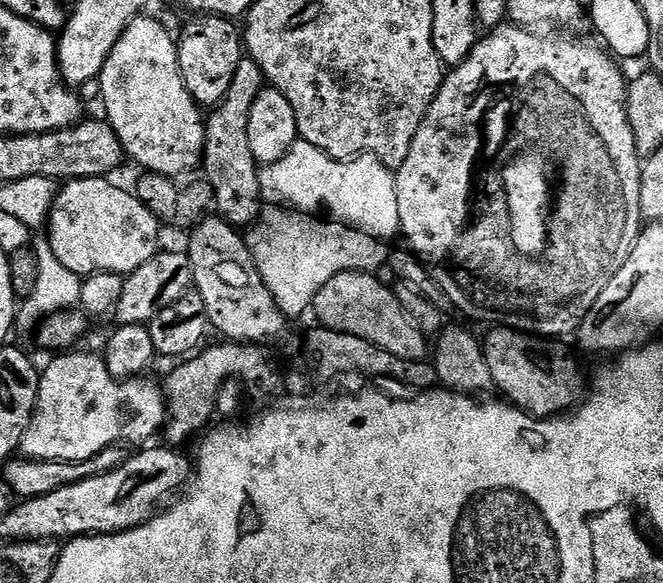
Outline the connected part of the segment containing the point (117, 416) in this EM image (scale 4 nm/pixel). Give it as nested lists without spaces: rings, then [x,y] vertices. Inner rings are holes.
[[[76,351],[57,355],[60,357],[50,361],[40,372],[36,410],[20,443],[20,452],[27,459],[82,462],[113,446],[143,445],[163,429],[164,390],[157,381],[155,384],[151,380],[151,375],[117,380],[108,373],[97,353],[95,356],[92,352]]]

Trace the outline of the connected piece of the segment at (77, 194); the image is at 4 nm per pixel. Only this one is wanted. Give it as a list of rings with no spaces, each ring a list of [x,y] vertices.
[[[103,176],[67,181],[57,191],[56,200],[48,215],[46,233],[48,232],[48,244],[52,247],[52,256],[66,271],[73,272],[79,278],[87,278],[96,272],[133,272],[138,270],[138,266],[142,266],[142,262],[150,262],[150,258],[161,247],[161,221],[129,189],[127,192],[110,181],[111,179]]]

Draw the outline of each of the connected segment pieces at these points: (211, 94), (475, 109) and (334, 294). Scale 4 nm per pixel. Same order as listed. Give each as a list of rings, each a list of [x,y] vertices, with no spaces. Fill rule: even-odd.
[[[196,14],[191,19],[180,36],[178,32],[178,66],[182,82],[186,82],[186,90],[190,90],[197,104],[211,110],[222,102],[222,98],[226,98],[226,90],[230,90],[230,82],[234,79],[234,70],[238,70],[238,62],[245,59],[246,48],[242,43],[241,29],[236,29],[229,17]]]
[[[505,22],[499,28],[493,28],[487,33],[488,37],[477,39],[474,50],[460,64],[455,65],[445,75],[444,81],[440,84],[438,94],[434,102],[426,110],[422,118],[422,126],[418,126],[418,134],[414,134],[414,142],[410,142],[410,150],[406,154],[406,162],[402,162],[400,168],[395,169],[396,189],[398,190],[398,218],[400,219],[400,232],[408,239],[407,247],[416,253],[416,257],[426,265],[432,274],[432,279],[444,291],[445,297],[449,301],[453,300],[464,312],[469,312],[472,316],[477,316],[480,320],[489,320],[489,325],[503,326],[505,328],[519,328],[521,332],[535,334],[545,338],[565,338],[577,331],[580,321],[598,302],[598,294],[610,286],[610,278],[622,270],[626,258],[630,258],[630,250],[634,250],[636,239],[642,231],[642,217],[640,215],[640,170],[642,167],[642,157],[636,149],[634,142],[634,130],[630,126],[628,117],[628,85],[629,81],[624,80],[620,73],[621,65],[614,59],[607,47],[601,46],[595,39],[592,40],[543,40],[540,36],[535,36],[535,31],[521,27],[515,22]]]
[[[357,270],[355,272],[339,272],[334,274],[312,300],[311,311],[316,312],[316,316],[321,325],[325,328],[333,328],[346,334],[358,334],[358,338],[366,338],[366,342],[377,344],[380,349],[397,356],[403,360],[423,360],[429,355],[430,340],[425,333],[421,332],[411,318],[402,310],[398,302],[395,291],[391,287],[387,288],[382,281],[368,270]]]

